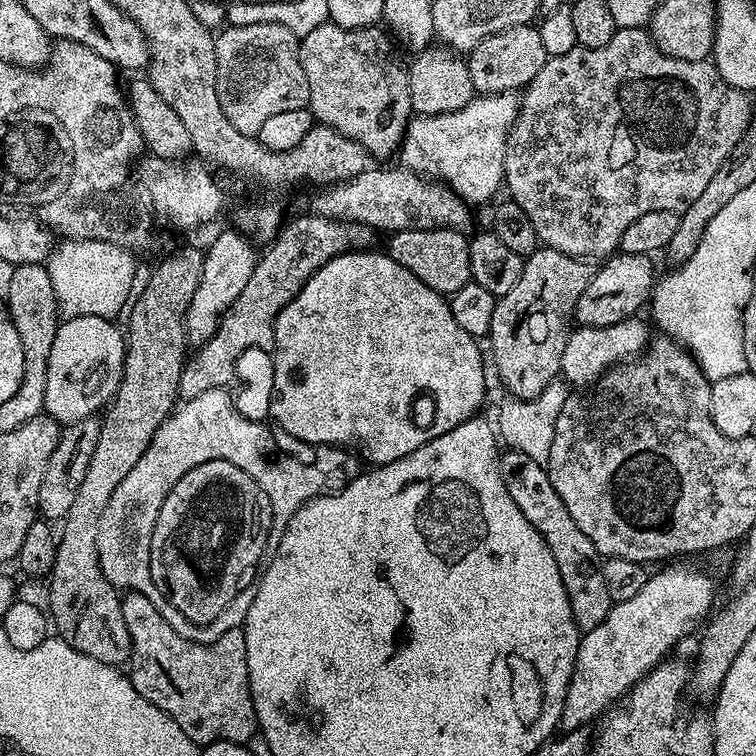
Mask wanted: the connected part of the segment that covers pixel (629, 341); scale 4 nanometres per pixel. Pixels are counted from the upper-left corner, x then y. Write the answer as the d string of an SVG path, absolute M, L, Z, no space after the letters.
M640 319L623 320L614 326L601 328L573 327L568 334L566 350L562 350L560 370L563 379L569 385L577 384L577 389L584 390L595 384L608 369L616 364L641 355L650 343L650 335L648 336L649 321Z

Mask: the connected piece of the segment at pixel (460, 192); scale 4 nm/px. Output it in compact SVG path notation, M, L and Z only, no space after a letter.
M520 92L477 94L466 106L462 106L462 110L454 110L450 114L413 115L408 121L408 128L404 131L404 140L398 149L398 157L400 156L401 160L399 163L407 171L416 173L417 176L423 176L451 188L469 206L486 203L504 184L504 159L508 135L516 120L516 115L520 112L521 99Z

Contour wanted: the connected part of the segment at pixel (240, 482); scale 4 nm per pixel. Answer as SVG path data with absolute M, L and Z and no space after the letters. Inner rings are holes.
M202 462L202 466L194 466L194 470L178 478L174 490L166 494L162 510L158 510L158 522L150 542L152 577L166 603L174 606L174 610L191 624L215 625L216 619L235 602L236 595L257 579L258 569L265 559L264 547L268 544L268 536L272 535L272 503L266 498L266 490L262 490L246 470L238 470L238 466L230 462Z

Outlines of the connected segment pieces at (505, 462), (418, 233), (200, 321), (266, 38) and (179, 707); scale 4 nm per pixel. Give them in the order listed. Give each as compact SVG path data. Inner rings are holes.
M513 450L501 451L499 457L502 482L510 498L514 498L514 506L522 510L526 522L540 531L546 546L550 546L554 554L554 562L558 562L558 574L572 607L572 619L584 630L598 626L608 617L608 611L614 603L606 590L606 578L602 578L599 550L570 518L570 510L566 510L566 502L558 498L558 490L554 490L545 465L534 461L527 454Z
M412 228L391 233L387 237L388 255L398 262L398 266L406 266L410 274L414 274L426 286L435 292L451 294L462 290L471 281L469 237L463 232L455 232L452 228Z
M231 231L218 233L213 238L212 245L204 252L202 278L198 282L198 290L194 290L194 298L190 298L190 306L184 319L184 332L188 336L189 345L202 345L215 334L226 310L230 310L234 298L238 298L246 282L250 282L250 274L254 274L258 259L257 245L243 232Z
M285 26L225 27L216 36L216 61L218 102L222 105L222 114L230 118L230 126L234 126L234 130L256 136L266 123L266 118L282 114L282 110L308 108L310 86L302 70L300 45L296 36Z
M125 591L120 605L132 639L130 679L134 690L174 718L197 746L207 746L216 740L247 745L257 735L258 725L248 685L243 631L236 630L229 636L227 633L211 646L192 644L180 637L174 626L158 614L154 602L140 592Z

